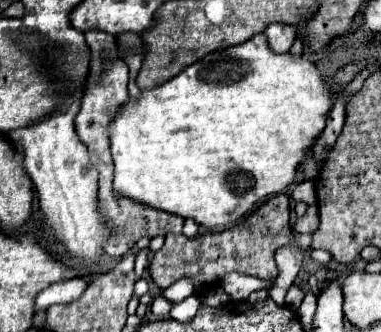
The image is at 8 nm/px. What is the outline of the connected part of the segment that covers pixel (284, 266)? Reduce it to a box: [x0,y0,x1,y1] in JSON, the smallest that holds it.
[269,232,311,304]

